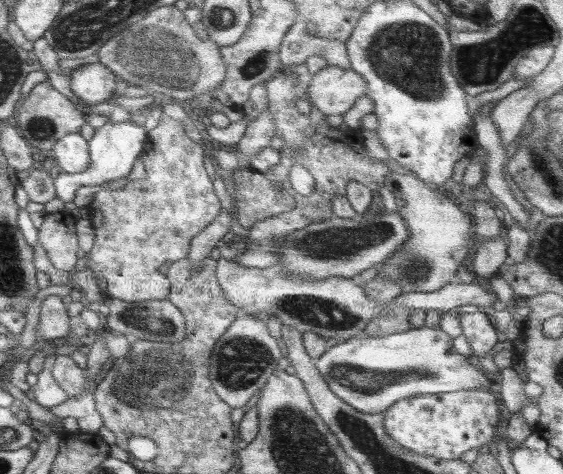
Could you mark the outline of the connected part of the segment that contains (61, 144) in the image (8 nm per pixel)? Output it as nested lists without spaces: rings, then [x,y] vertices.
[[[80,132],[67,133],[55,142],[49,156],[66,173],[86,171],[91,162],[88,142]]]

